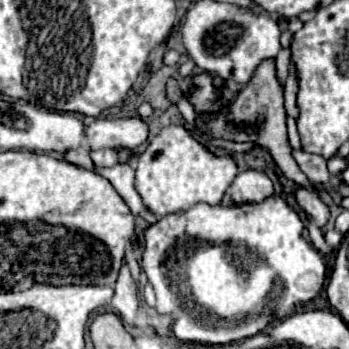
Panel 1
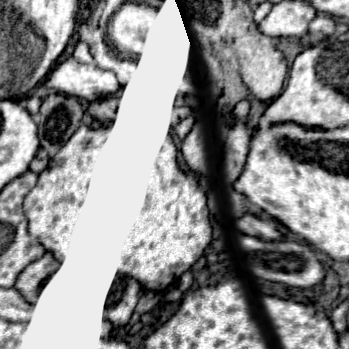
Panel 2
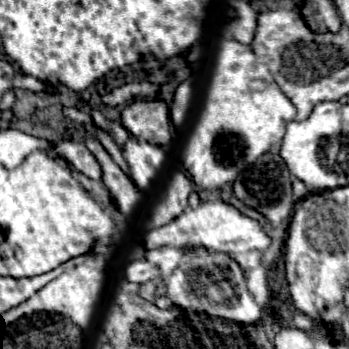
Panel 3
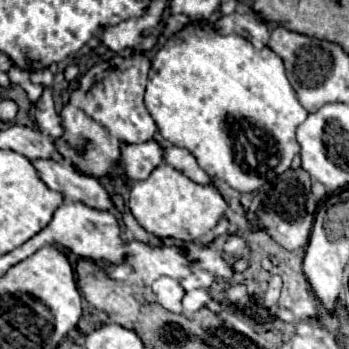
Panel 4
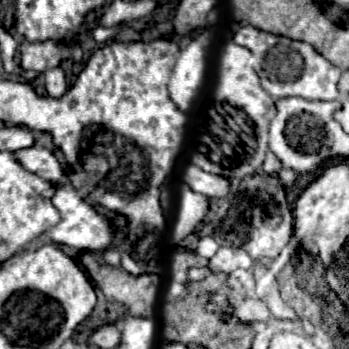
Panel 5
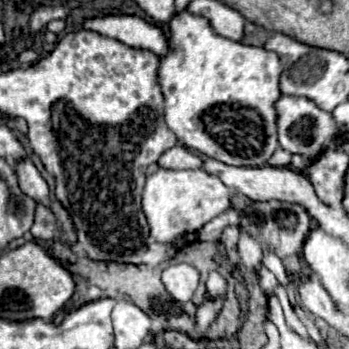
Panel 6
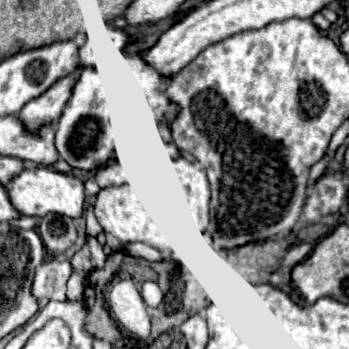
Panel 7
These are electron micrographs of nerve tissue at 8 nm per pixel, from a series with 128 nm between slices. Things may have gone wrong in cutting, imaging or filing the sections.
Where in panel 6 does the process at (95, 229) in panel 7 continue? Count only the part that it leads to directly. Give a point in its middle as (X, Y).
(271, 261)

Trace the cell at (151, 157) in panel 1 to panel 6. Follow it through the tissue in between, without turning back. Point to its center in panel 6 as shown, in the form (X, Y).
(182, 201)

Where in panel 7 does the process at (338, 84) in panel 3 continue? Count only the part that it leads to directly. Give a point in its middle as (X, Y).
(25, 76)

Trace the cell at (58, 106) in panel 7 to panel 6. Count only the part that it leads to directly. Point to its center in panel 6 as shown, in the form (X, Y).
(304, 131)

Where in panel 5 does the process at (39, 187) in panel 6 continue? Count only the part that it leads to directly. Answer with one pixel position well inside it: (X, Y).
(84, 230)

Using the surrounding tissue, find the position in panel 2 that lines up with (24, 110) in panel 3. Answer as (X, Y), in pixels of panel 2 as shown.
(338, 294)

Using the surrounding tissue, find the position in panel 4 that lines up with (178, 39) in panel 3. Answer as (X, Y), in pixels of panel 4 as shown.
(146, 26)

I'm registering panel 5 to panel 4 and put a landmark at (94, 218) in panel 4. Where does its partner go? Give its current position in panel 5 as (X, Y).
(115, 221)

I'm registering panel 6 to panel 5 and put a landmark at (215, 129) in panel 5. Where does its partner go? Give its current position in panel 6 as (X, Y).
(235, 134)

